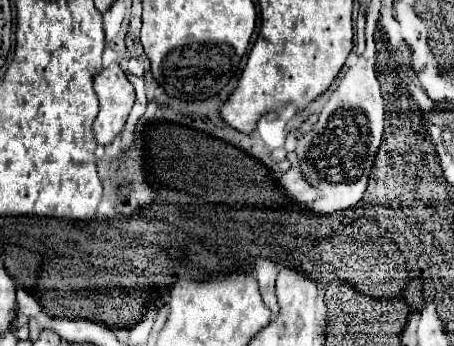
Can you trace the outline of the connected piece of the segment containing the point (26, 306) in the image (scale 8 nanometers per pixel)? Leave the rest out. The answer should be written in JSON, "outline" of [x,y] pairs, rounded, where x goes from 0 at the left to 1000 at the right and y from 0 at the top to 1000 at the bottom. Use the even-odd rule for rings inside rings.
{"outline":[[[37,835],[37,899],[55,905],[59,916],[77,916],[90,899],[90,887],[73,853],[64,853],[55,835]]]}

